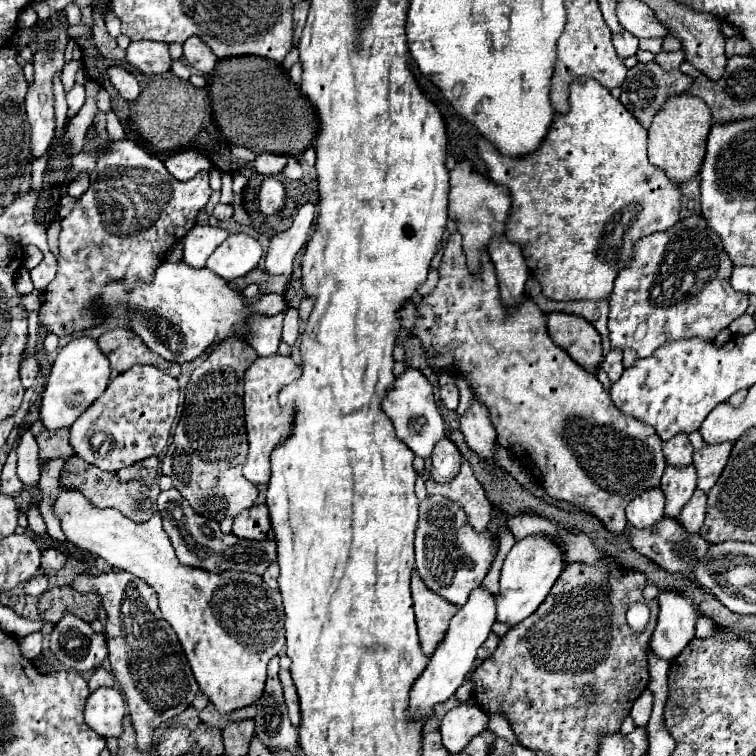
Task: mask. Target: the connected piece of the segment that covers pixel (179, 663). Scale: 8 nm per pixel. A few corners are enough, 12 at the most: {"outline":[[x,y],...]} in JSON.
{"outline":[[128,572],[80,574],[106,610],[108,660],[138,748],[198,684],[156,592]]}

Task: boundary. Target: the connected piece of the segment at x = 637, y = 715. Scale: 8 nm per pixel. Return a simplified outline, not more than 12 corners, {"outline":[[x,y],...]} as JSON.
{"outline":[[652,692],[640,694],[630,712],[634,726],[646,726],[652,712]]}

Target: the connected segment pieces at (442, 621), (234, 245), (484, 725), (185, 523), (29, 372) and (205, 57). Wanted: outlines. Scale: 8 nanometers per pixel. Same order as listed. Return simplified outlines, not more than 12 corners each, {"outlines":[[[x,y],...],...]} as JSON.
{"outlines":[[[412,572],[420,644],[430,656],[458,612]],[[230,234],[206,268],[234,280],[258,266],[262,246],[252,236]],[[476,704],[450,710],[440,726],[442,744],[458,754],[488,716]],[[176,488],[158,496],[182,564],[262,576],[276,540],[242,540],[198,516]],[[26,358],[20,368],[22,386],[30,388],[40,372],[38,360]],[[196,36],[184,42],[184,58],[210,74],[218,56]]]}

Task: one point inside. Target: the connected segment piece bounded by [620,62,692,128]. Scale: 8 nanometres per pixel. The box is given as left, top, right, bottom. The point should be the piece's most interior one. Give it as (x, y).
(647, 85)

